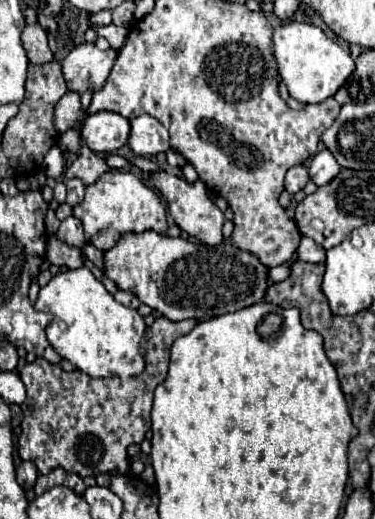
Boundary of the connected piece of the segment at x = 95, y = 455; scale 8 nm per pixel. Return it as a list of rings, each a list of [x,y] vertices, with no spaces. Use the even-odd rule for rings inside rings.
[[[157,318],[141,338],[141,352],[145,354],[147,368],[143,374],[119,380],[103,378],[93,380],[79,370],[65,372],[57,364],[37,358],[25,364],[19,372],[25,388],[27,400],[21,404],[23,422],[17,450],[21,460],[31,460],[37,464],[39,474],[61,466],[69,474],[99,476],[103,472],[129,472],[127,448],[129,444],[141,444],[147,430],[151,428],[151,404],[153,392],[167,378],[169,368],[169,346],[189,330],[197,326],[197,320],[171,322],[167,318]]]

